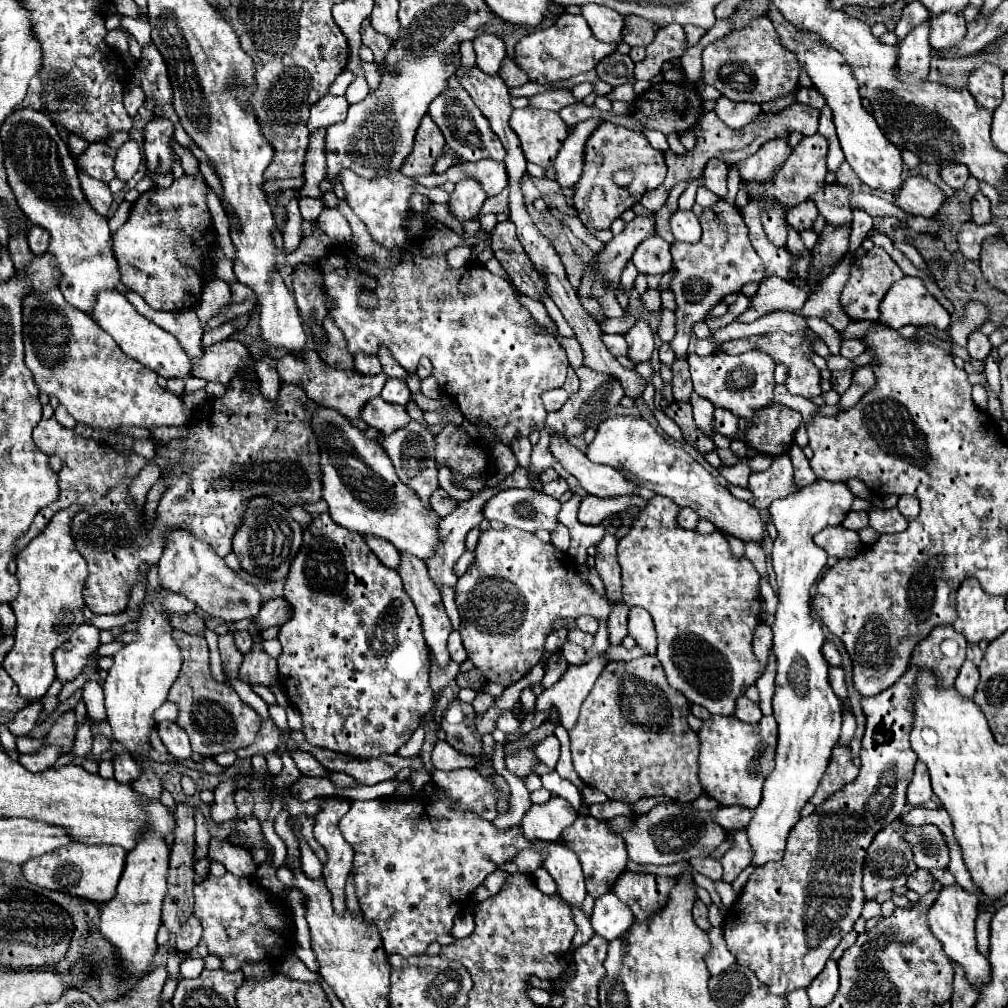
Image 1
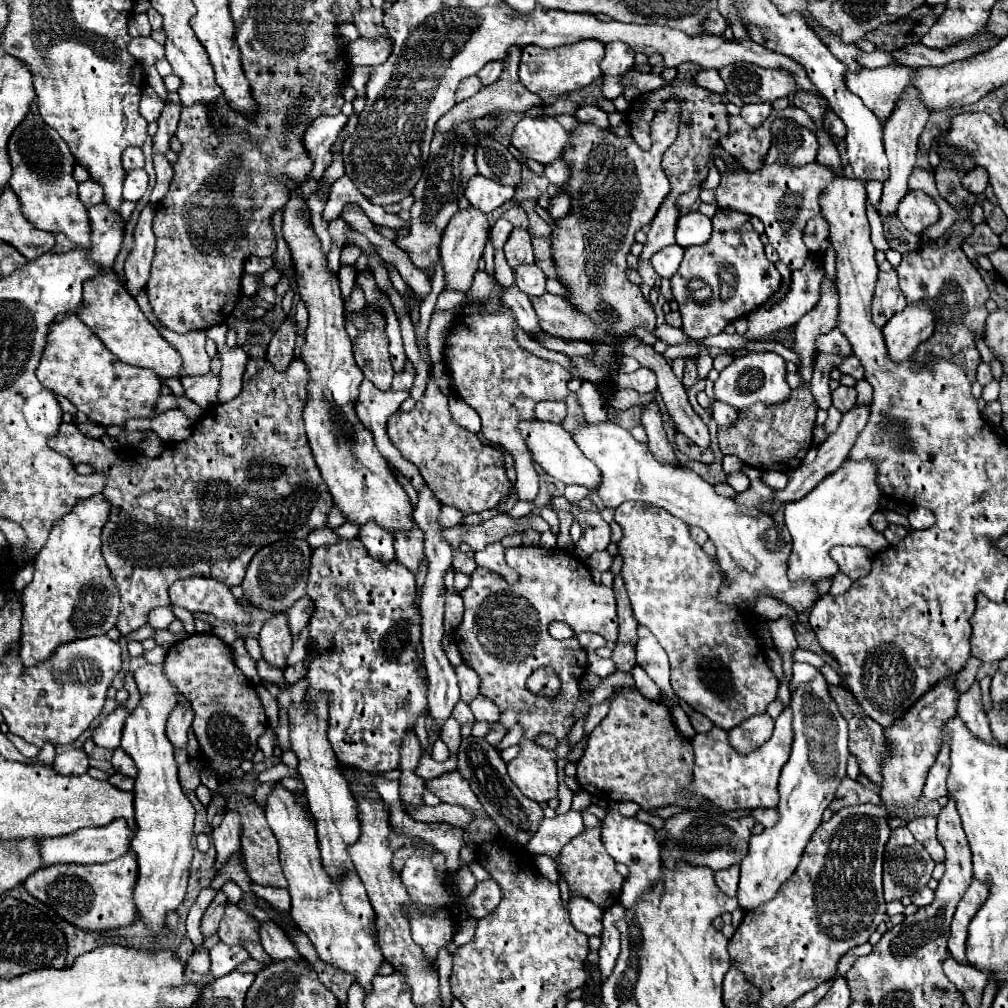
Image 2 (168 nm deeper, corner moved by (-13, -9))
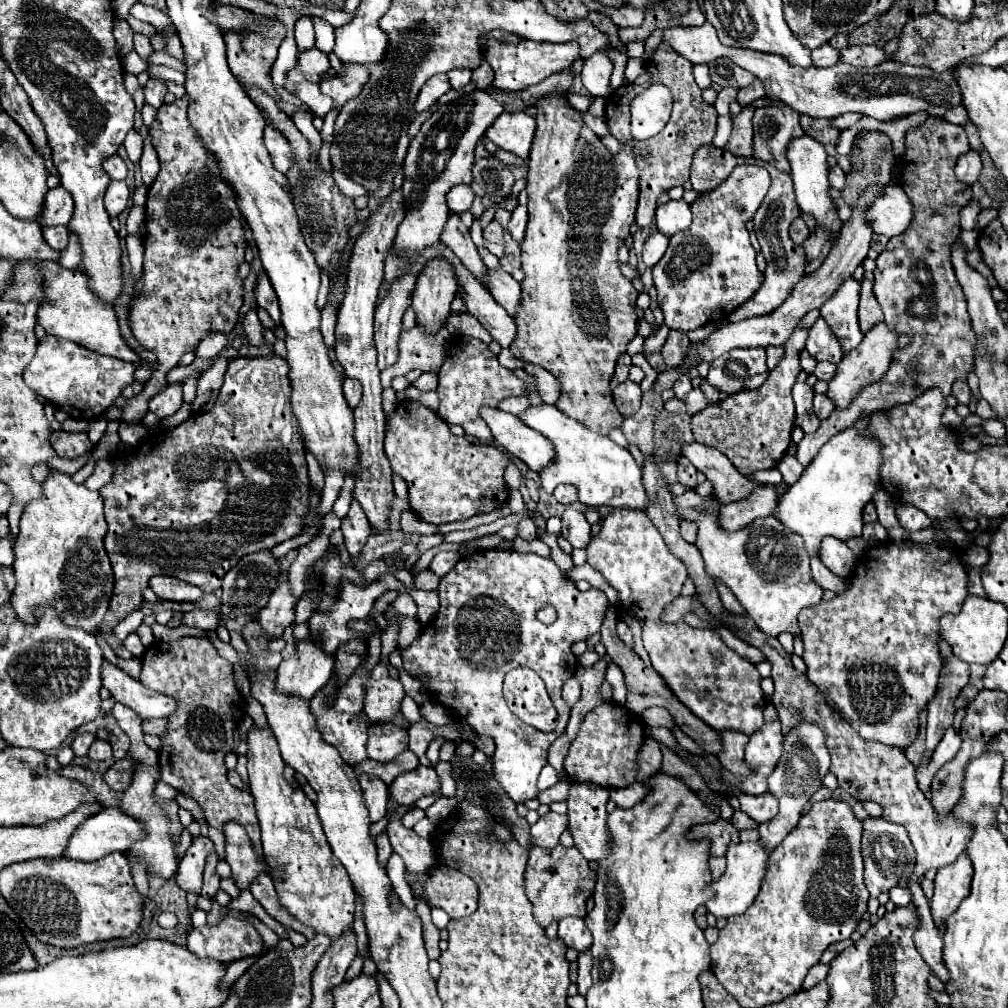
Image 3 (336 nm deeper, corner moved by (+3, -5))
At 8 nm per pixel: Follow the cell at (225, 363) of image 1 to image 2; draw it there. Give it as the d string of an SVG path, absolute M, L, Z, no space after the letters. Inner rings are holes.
M202 375L202 377L182 377L180 379L182 387L184 387L184 397L194 401L196 405L200 405L202 409L210 407L210 403L216 403L216 393L220 387L220 379L218 375Z

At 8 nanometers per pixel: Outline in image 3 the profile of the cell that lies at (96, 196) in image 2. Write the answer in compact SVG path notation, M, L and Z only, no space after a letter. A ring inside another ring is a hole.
M64 187L50 189L46 193L46 203L44 203L44 213L40 219L40 225L52 227L52 225L68 225L72 219L74 211L74 199L64 191Z

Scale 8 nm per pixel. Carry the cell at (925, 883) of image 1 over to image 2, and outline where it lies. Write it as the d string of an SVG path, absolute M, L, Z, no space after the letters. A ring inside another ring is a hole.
M922 887L922 889L916 891L910 899L912 899L912 903L914 903L916 907L924 907L924 905L930 905L930 903L932 903L932 899L934 899L934 891L930 891L928 887Z

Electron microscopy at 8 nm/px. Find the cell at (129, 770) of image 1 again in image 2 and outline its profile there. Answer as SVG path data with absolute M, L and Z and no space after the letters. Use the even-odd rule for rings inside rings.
M118 747L114 749L114 755L112 755L112 765L116 771L128 775L128 777L136 777L136 767L134 767L134 761Z

